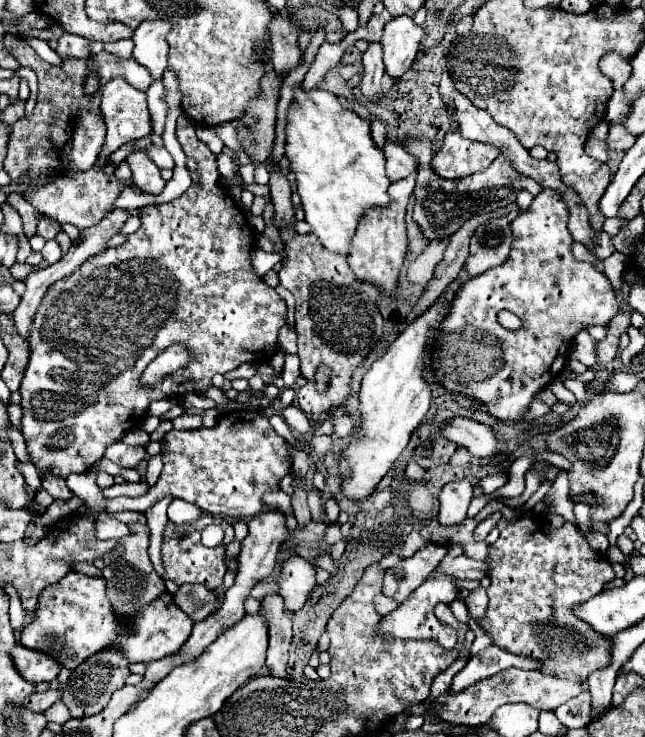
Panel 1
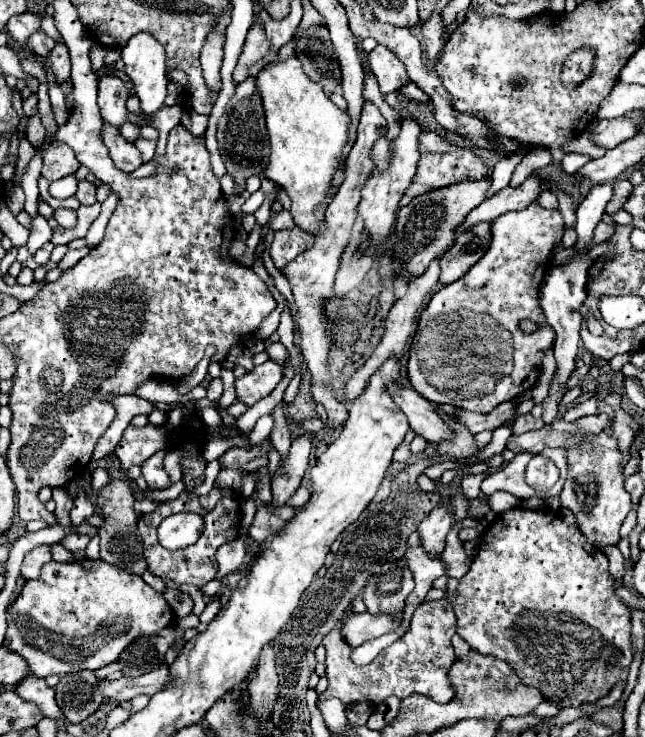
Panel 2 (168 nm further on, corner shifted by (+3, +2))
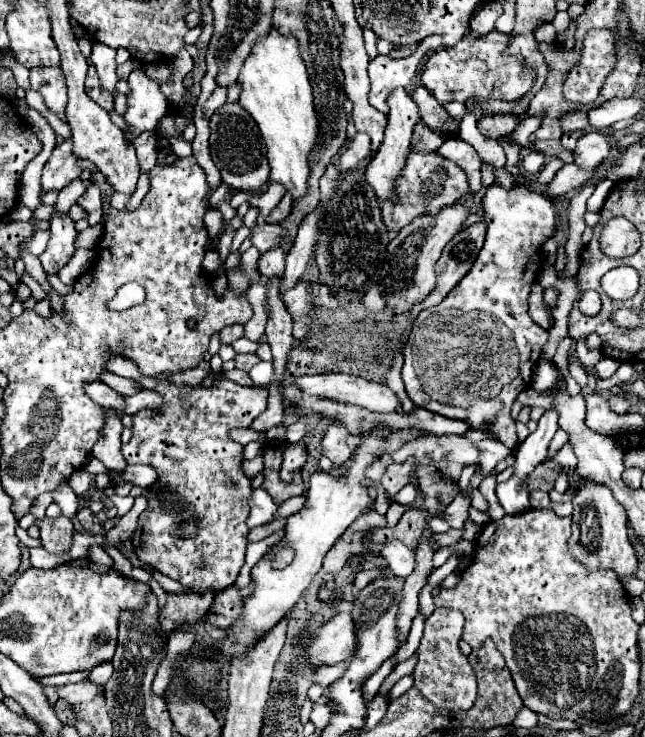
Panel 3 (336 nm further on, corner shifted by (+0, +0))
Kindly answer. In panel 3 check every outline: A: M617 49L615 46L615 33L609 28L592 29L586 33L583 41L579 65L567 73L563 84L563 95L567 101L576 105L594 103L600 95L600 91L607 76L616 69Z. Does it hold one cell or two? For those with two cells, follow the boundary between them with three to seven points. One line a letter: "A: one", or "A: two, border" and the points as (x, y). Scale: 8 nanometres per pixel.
A: one

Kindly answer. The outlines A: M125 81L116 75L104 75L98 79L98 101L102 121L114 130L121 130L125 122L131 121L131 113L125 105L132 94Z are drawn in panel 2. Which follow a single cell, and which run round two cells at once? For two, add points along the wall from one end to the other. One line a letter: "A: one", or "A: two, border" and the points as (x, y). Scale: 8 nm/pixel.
A: one

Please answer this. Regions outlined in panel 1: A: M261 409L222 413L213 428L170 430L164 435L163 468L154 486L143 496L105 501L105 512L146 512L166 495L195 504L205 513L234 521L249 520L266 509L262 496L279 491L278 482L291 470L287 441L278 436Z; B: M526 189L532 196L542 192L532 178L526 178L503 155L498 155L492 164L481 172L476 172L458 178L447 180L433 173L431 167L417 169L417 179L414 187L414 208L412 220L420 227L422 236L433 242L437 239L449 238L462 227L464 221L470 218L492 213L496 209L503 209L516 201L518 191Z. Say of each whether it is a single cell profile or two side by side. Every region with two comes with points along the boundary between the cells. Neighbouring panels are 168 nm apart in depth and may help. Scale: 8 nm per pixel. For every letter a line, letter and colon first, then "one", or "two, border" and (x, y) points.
A: one
B: one

